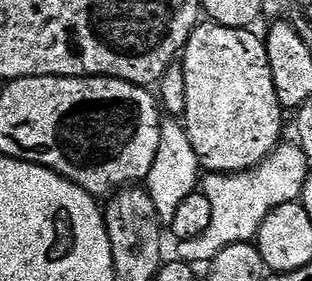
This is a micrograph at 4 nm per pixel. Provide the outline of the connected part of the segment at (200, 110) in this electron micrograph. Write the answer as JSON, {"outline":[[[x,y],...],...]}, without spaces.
{"outline":[[[200,23],[184,45],[185,107],[182,128],[188,134],[188,142],[200,161],[201,170],[208,173],[241,173],[252,169],[265,161],[282,141],[280,128],[284,125],[285,114],[274,91],[265,42],[261,38],[259,41],[252,31],[248,27],[235,29],[215,23]]]}

